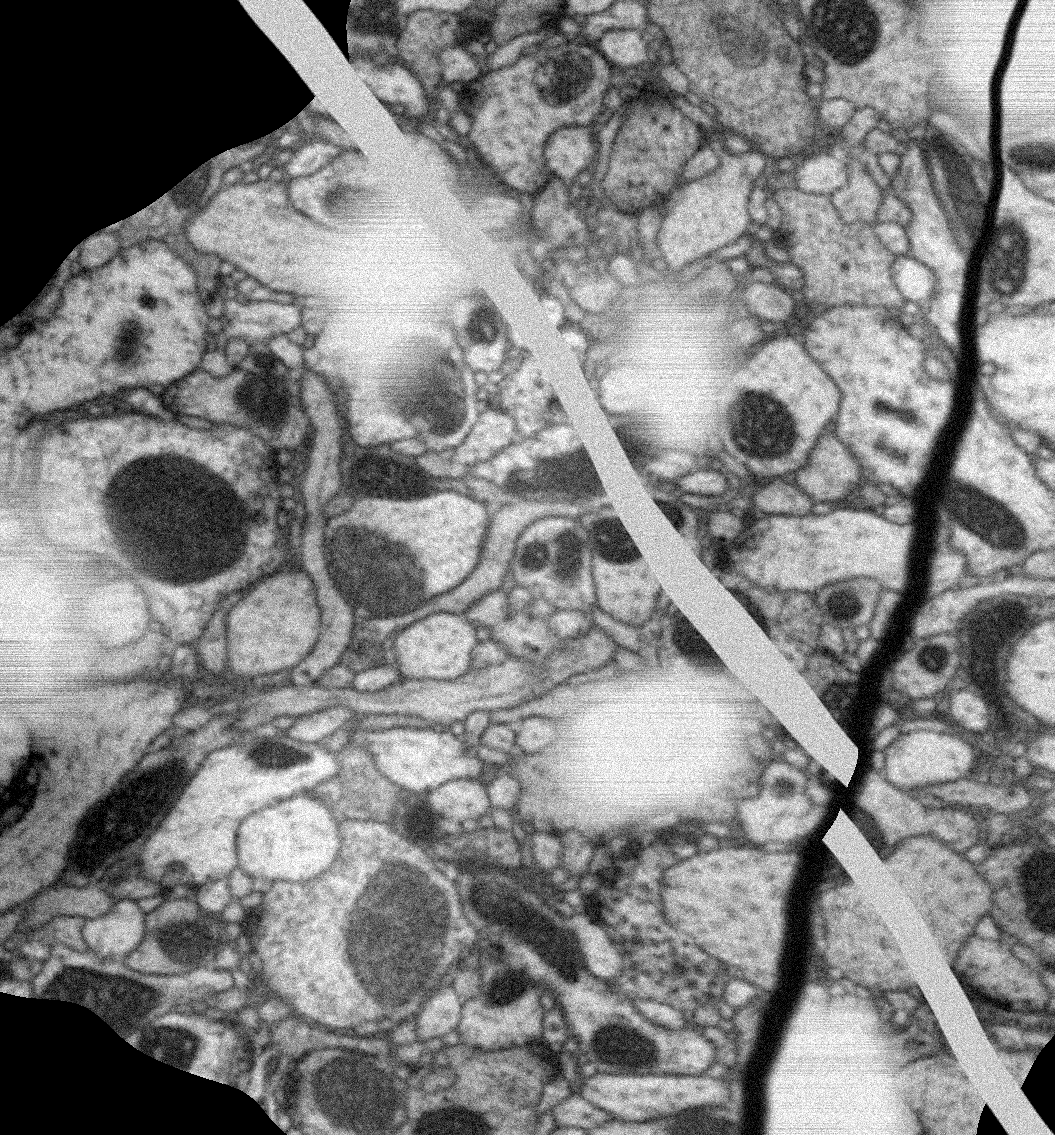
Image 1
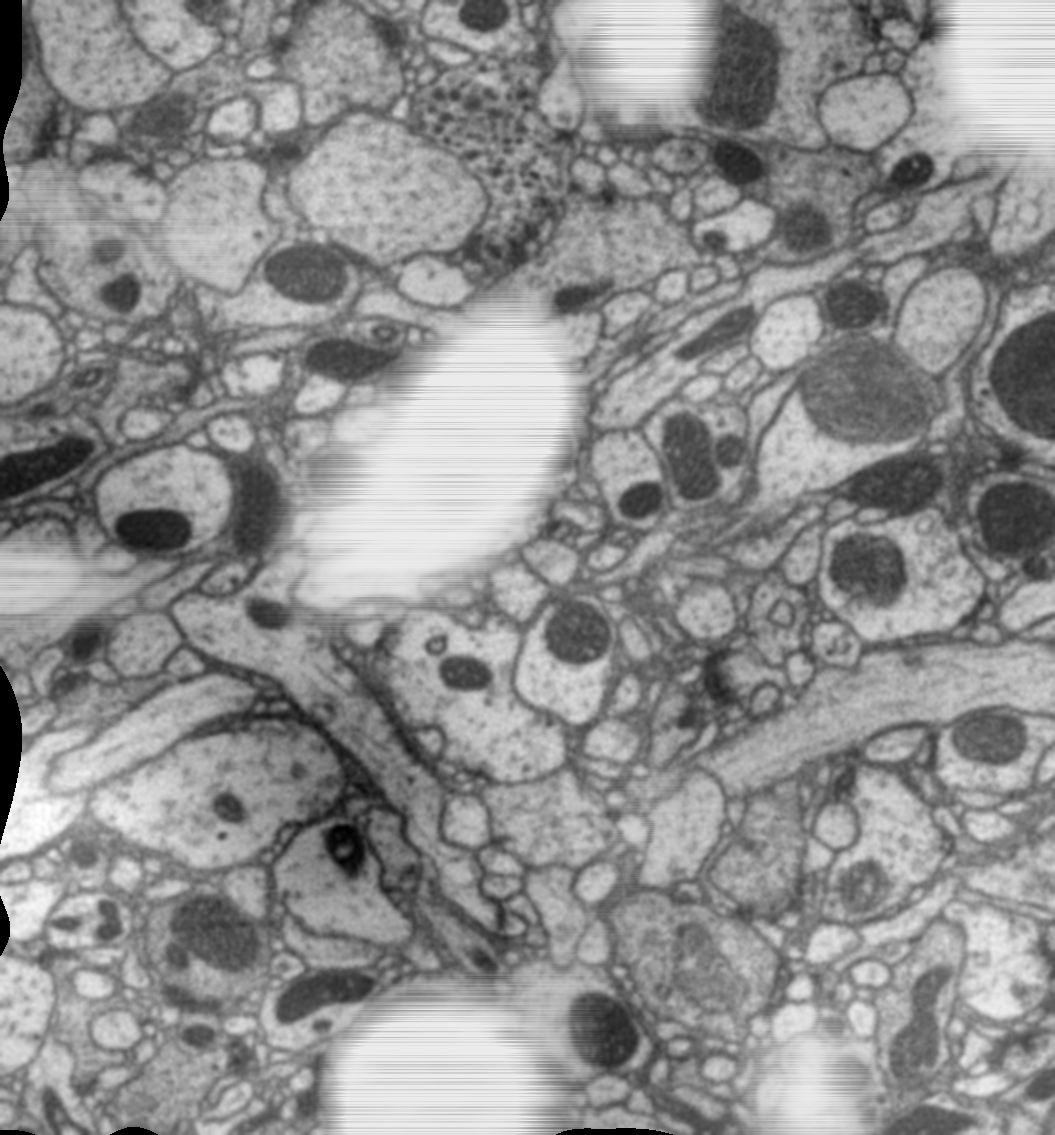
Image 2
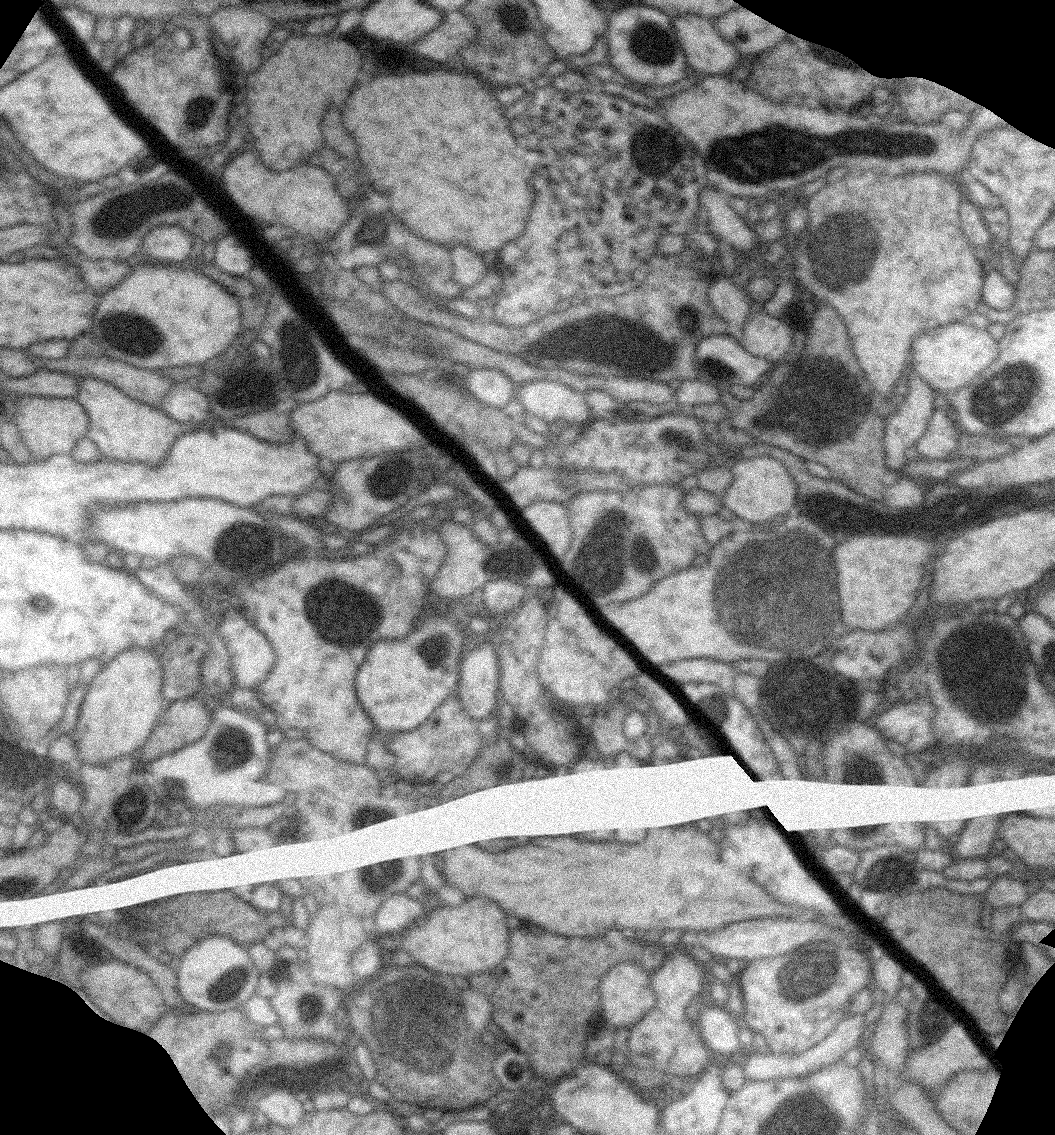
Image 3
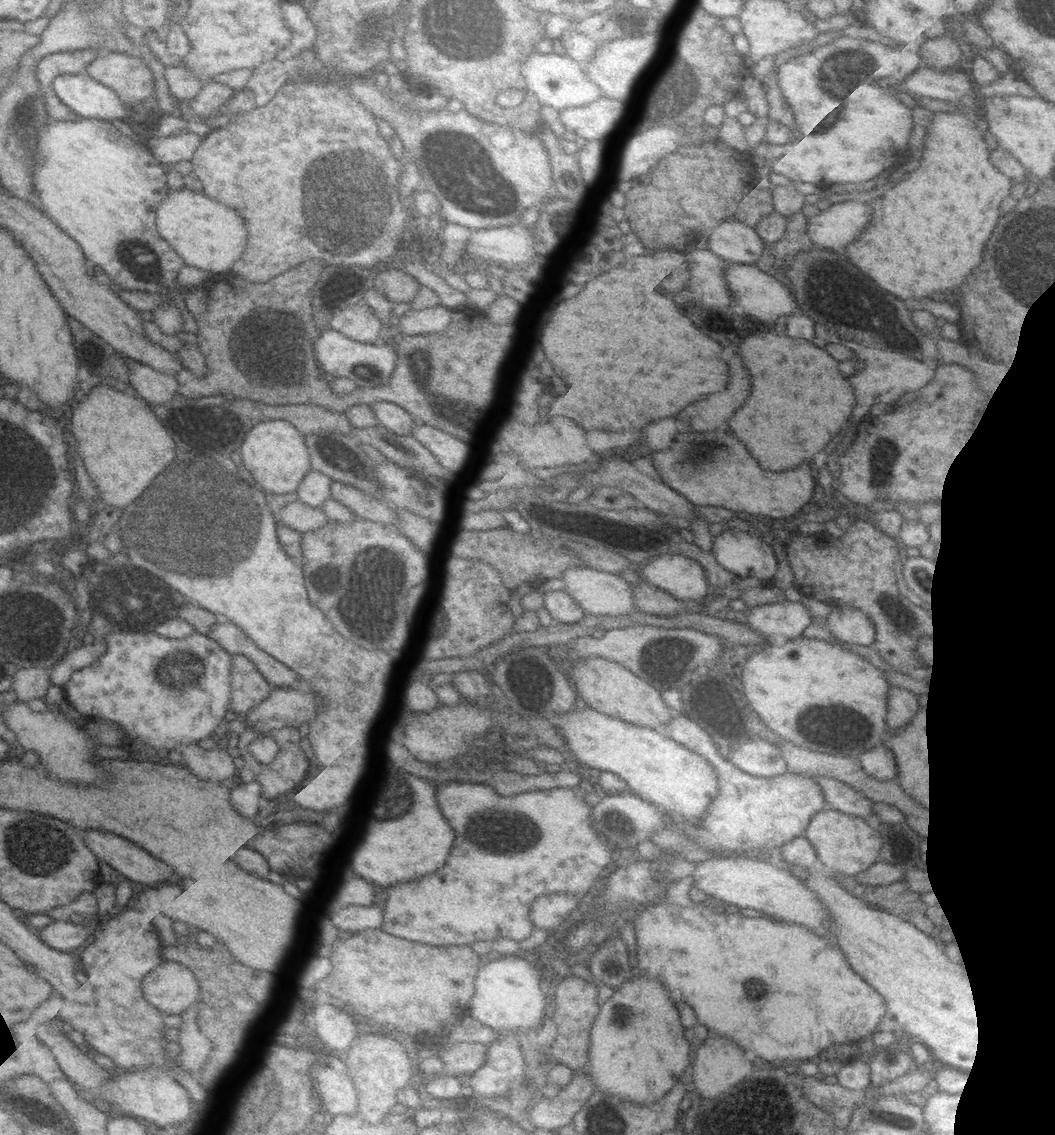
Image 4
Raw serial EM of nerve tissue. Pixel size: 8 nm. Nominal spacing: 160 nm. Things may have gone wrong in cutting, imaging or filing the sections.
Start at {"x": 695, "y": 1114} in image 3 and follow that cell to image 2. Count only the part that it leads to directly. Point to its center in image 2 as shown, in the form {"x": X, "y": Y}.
{"x": 1005, "y": 975}

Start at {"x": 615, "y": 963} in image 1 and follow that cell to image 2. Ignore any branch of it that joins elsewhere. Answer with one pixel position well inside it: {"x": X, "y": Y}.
{"x": 562, "y": 100}

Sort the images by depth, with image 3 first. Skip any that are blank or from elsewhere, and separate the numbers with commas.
3, 4, 2, 1

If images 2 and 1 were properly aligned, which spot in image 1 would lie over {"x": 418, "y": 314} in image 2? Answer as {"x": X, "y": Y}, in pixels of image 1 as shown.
{"x": 789, "y": 795}

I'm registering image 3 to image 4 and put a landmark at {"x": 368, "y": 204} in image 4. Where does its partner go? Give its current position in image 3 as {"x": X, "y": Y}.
{"x": 818, "y": 234}

